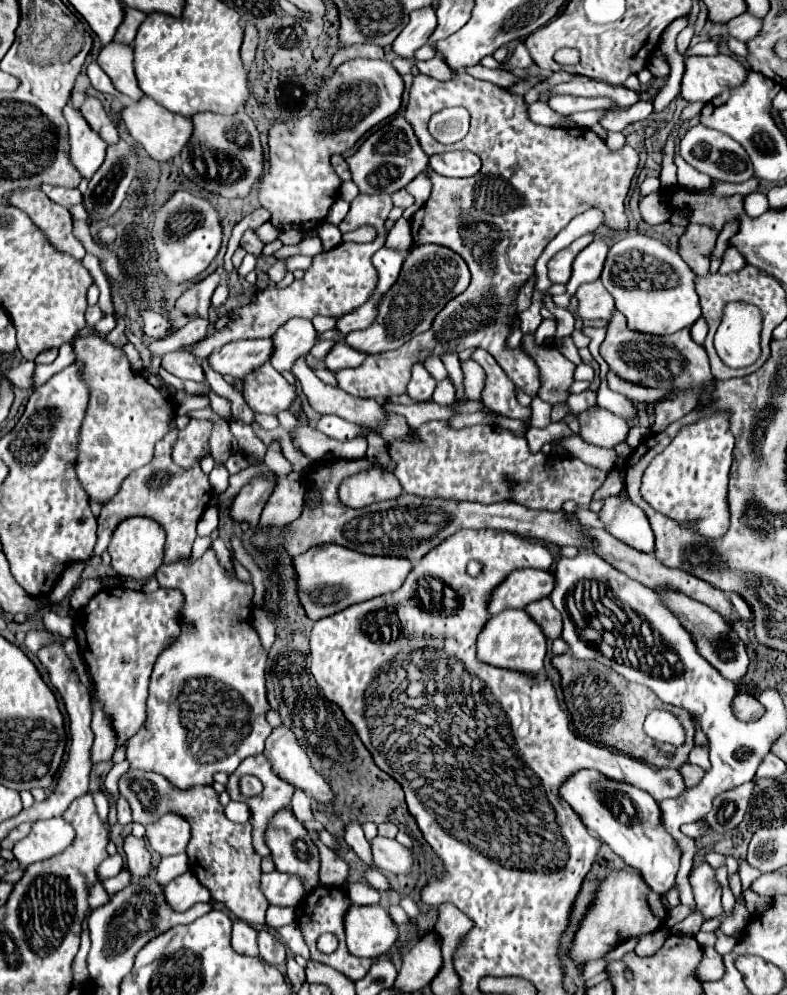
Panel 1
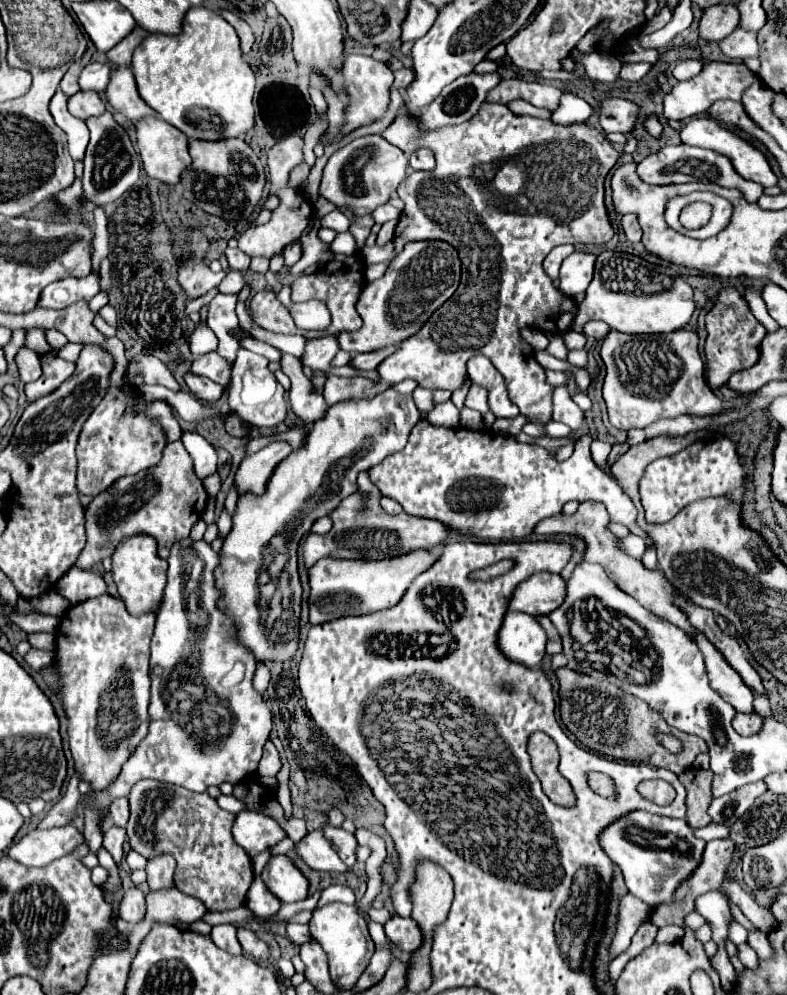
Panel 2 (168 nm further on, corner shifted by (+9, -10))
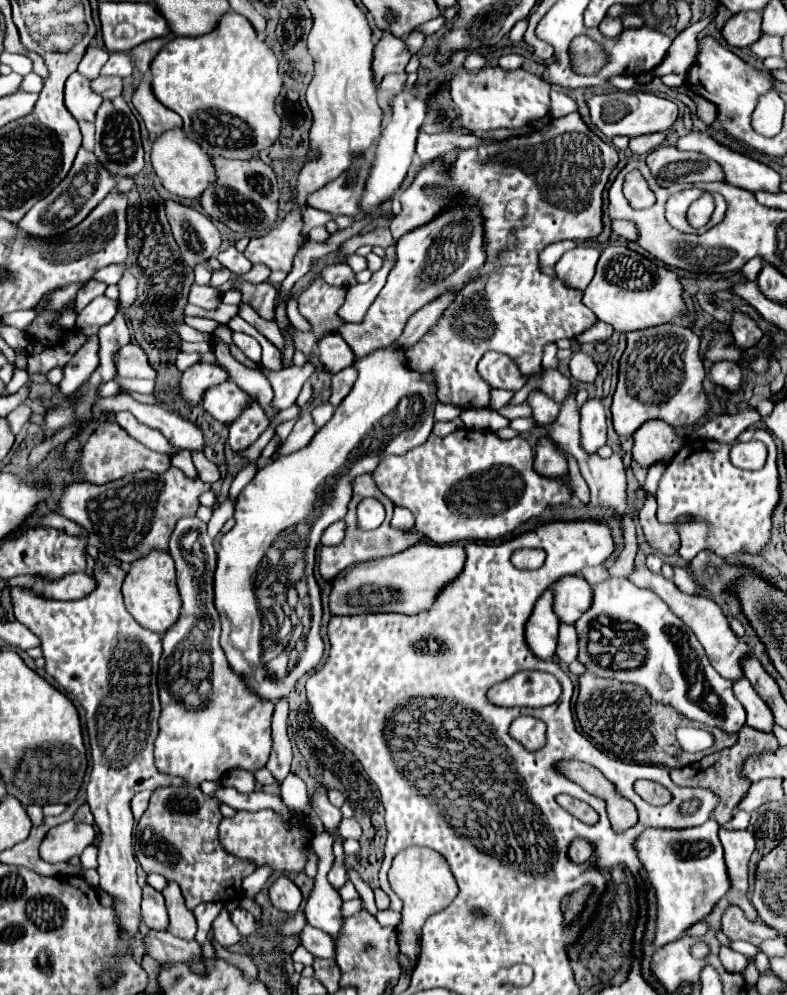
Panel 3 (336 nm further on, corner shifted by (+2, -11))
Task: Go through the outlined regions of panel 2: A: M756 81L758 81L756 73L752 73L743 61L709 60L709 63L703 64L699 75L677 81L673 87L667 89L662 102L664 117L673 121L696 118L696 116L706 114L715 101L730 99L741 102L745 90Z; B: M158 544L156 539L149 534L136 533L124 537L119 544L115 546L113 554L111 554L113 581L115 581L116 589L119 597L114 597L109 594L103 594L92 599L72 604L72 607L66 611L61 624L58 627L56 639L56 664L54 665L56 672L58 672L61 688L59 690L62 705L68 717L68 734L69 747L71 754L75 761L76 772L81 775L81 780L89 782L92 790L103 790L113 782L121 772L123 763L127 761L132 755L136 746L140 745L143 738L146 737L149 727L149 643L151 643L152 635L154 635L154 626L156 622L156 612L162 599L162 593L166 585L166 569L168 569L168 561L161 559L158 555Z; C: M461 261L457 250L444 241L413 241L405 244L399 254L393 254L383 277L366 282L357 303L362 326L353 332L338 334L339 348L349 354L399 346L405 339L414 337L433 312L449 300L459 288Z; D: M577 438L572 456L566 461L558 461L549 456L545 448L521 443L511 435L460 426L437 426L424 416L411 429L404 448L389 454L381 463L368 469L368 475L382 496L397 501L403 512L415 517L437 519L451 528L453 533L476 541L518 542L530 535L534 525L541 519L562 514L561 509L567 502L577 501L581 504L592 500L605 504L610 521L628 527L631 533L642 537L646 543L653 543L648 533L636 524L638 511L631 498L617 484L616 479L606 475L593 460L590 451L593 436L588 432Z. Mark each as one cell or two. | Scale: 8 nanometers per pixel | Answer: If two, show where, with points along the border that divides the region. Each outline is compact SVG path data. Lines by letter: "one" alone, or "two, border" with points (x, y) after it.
A: one
B: two, border (119, 596), (124, 602), (125, 607), (132, 614), (155, 612)
C: one
D: one

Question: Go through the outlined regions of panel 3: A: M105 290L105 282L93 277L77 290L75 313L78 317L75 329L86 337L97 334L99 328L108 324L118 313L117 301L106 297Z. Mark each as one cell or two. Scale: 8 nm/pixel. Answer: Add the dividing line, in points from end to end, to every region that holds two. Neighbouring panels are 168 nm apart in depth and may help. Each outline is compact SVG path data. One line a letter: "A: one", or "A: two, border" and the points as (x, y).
A: two, border (104, 295), (94, 297), (77, 313)

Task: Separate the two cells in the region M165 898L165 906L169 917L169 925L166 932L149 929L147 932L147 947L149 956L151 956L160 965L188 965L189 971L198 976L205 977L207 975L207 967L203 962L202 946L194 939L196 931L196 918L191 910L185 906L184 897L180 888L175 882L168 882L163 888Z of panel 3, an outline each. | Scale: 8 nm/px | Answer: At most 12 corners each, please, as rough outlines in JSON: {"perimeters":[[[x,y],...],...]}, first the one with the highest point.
{"perimeters":[[[180,888],[163,889],[169,917],[166,932],[193,940],[197,921],[185,906]],[[149,929],[147,947],[160,965],[188,965],[207,975],[202,946]]]}

